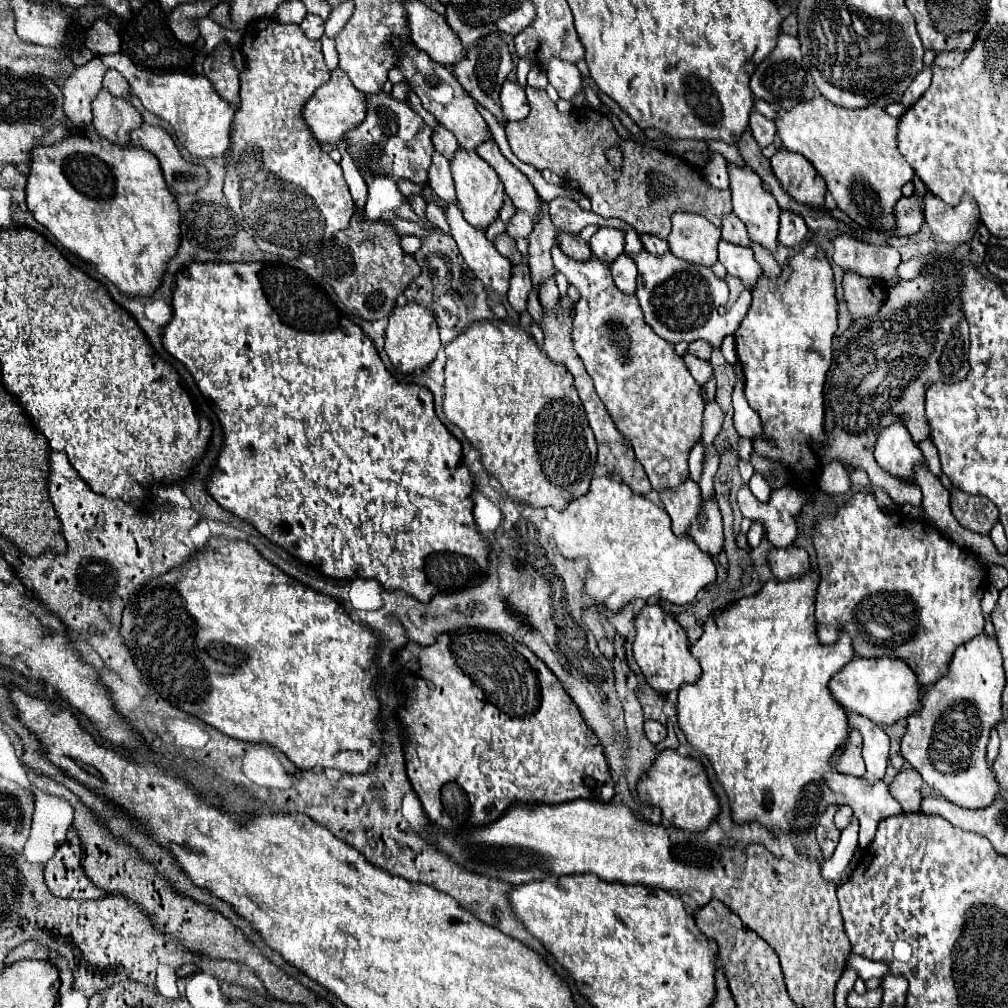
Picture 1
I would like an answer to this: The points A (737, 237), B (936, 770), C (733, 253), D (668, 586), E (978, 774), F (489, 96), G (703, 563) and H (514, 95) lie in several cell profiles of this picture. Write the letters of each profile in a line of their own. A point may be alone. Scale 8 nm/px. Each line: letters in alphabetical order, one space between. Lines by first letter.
A
B E
C
D G
F
H

